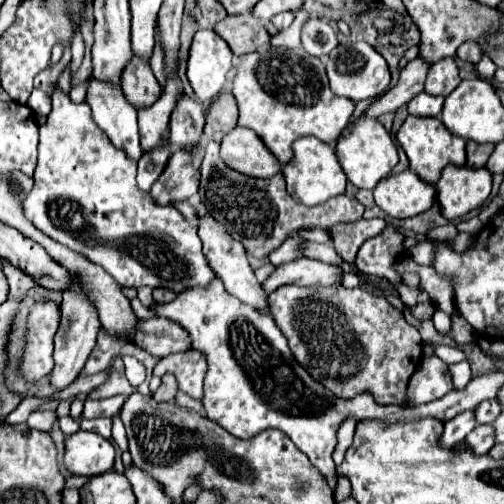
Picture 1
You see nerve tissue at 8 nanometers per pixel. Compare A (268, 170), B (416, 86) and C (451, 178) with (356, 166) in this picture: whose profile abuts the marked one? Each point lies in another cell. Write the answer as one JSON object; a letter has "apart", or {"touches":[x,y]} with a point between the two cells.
{"A":"apart","B":{"touches":[371,116]},"C":"apart"}

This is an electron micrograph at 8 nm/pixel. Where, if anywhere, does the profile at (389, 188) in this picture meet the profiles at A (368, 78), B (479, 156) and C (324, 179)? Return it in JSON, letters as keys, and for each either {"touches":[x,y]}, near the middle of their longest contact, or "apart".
{"A":"apart","B":"apart","C":"apart"}

